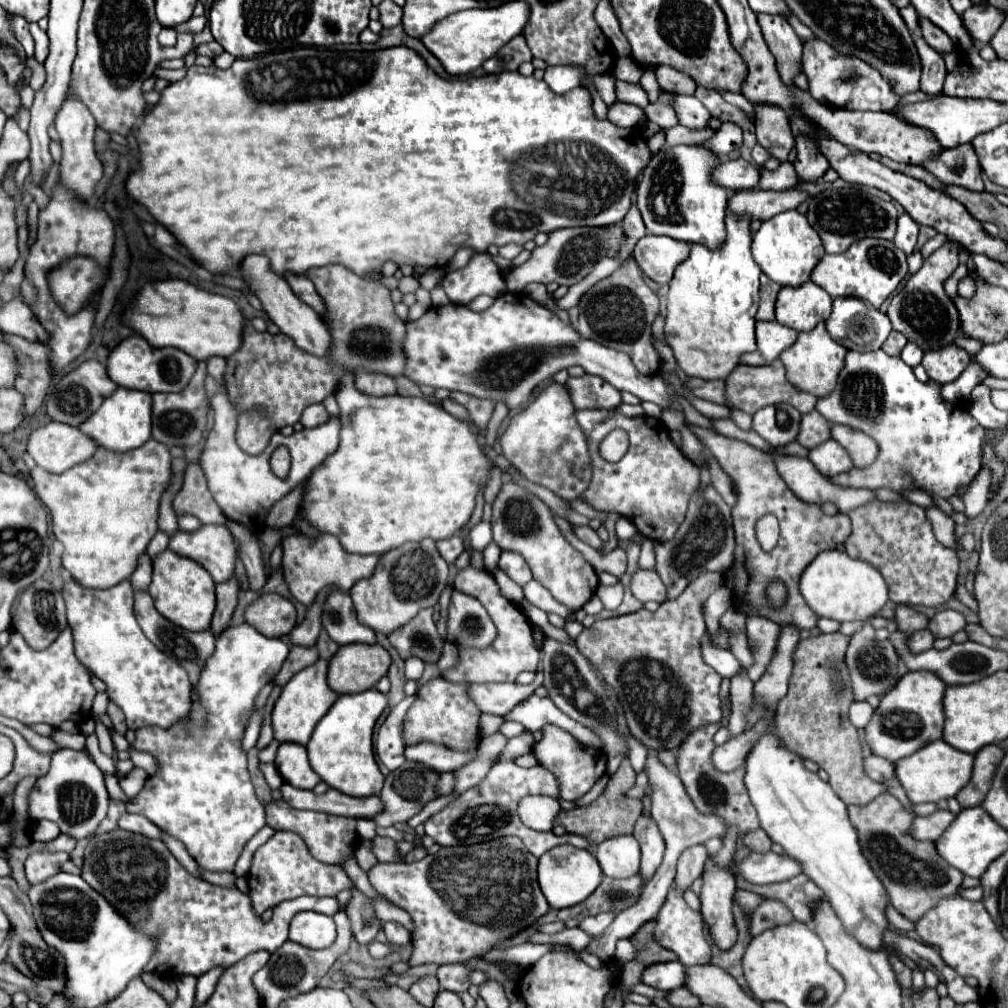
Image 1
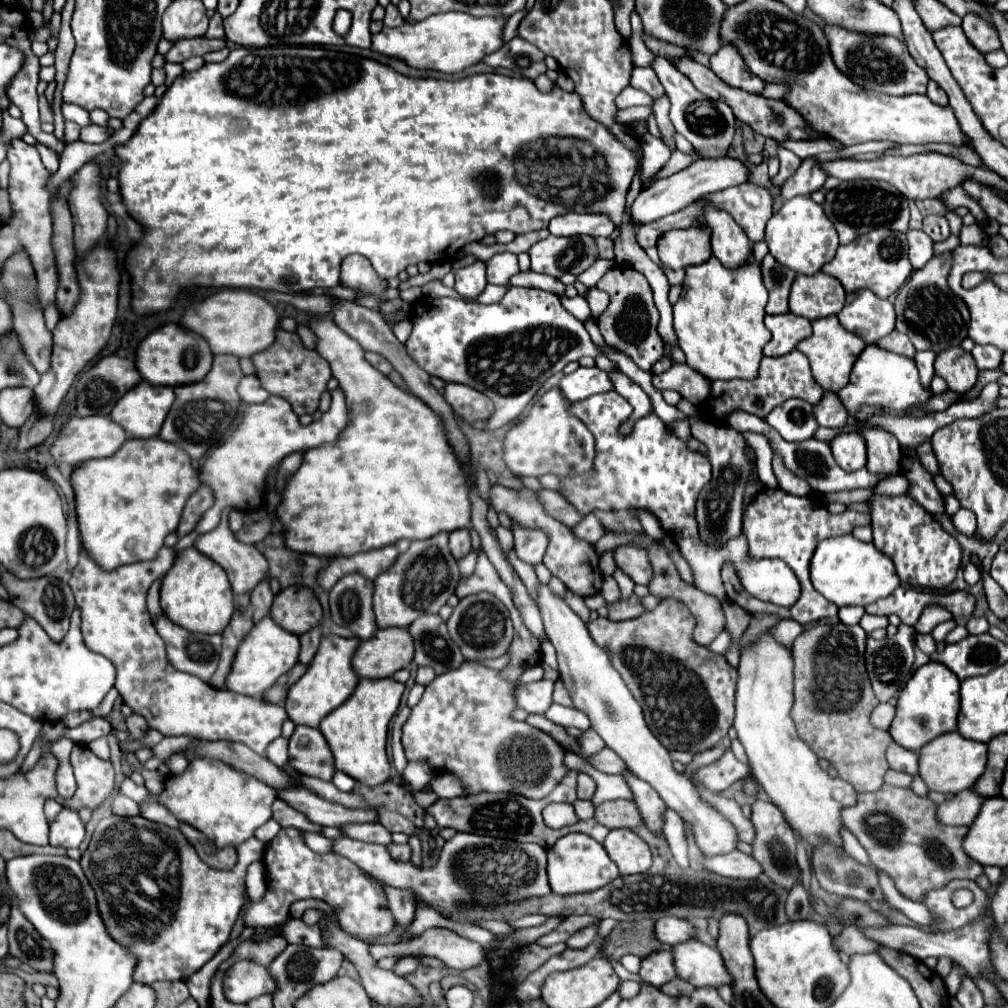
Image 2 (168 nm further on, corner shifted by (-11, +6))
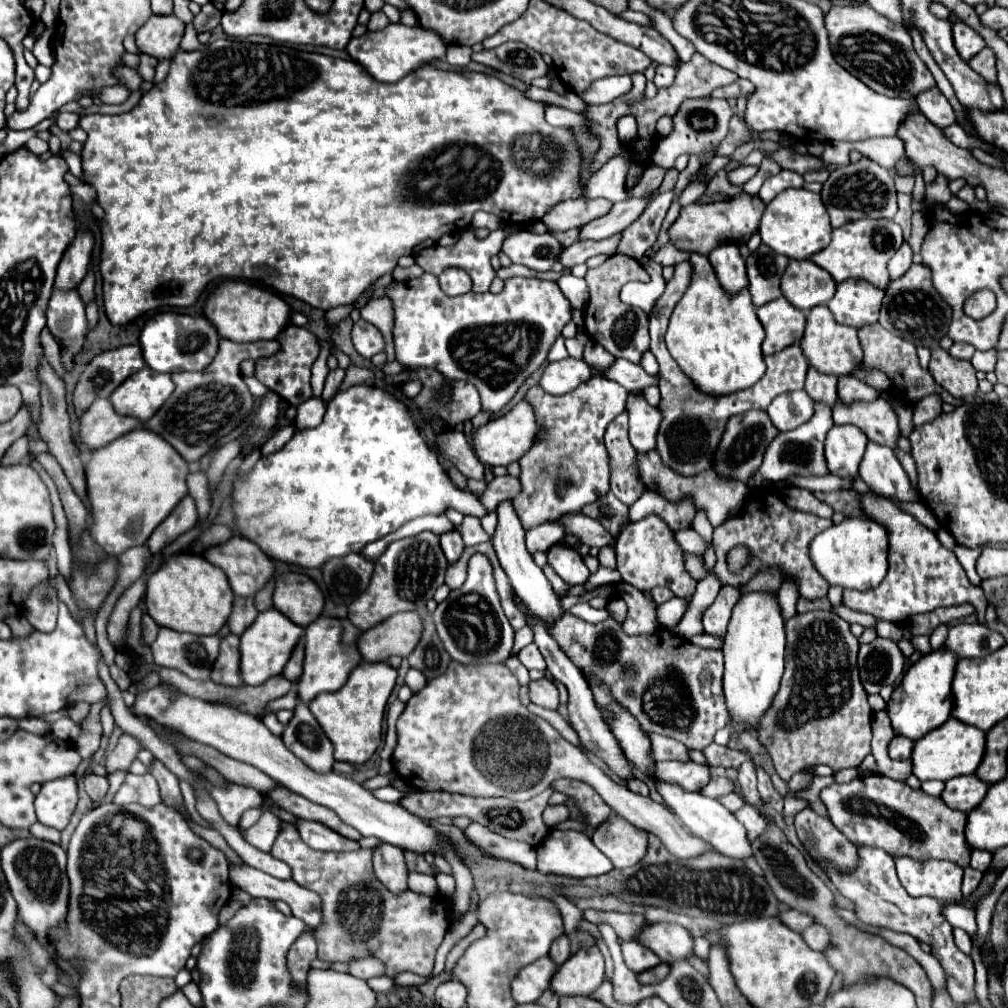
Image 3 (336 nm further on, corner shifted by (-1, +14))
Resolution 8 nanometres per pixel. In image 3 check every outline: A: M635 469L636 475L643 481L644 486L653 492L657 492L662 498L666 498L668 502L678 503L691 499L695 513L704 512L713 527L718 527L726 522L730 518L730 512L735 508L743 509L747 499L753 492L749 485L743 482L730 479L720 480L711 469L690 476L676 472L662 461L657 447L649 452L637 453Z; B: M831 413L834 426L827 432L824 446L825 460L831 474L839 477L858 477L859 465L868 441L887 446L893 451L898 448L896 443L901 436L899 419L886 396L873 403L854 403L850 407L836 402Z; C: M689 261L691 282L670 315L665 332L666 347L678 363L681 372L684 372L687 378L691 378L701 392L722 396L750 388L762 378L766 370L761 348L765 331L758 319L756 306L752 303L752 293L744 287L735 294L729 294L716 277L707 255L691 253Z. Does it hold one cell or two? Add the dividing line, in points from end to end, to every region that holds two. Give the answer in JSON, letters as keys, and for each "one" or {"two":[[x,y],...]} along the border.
{"A":"one","B":{"two":[[834,425],[854,425],[869,440]]},"C":"one"}

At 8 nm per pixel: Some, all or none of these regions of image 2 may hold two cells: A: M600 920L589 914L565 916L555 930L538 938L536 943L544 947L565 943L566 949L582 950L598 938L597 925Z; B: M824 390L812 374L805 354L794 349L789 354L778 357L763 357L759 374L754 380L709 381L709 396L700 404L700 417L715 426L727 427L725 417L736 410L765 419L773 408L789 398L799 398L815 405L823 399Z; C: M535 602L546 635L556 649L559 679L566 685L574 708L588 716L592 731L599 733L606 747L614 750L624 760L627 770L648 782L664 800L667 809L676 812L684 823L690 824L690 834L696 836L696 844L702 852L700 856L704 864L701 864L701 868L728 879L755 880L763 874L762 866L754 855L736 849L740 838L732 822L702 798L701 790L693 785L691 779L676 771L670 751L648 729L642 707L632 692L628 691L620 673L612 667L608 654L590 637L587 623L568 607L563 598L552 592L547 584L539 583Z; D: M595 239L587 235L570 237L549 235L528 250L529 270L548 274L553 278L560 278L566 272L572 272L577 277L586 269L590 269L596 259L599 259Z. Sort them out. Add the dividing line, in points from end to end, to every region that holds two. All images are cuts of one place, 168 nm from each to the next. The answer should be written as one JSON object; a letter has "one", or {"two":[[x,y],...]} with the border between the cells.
{"A":{"two":[[596,925],[590,924],[579,928],[565,942]]},"B":"one","C":{"two":[[737,849],[723,854],[705,855],[702,857]]},"D":"one"}

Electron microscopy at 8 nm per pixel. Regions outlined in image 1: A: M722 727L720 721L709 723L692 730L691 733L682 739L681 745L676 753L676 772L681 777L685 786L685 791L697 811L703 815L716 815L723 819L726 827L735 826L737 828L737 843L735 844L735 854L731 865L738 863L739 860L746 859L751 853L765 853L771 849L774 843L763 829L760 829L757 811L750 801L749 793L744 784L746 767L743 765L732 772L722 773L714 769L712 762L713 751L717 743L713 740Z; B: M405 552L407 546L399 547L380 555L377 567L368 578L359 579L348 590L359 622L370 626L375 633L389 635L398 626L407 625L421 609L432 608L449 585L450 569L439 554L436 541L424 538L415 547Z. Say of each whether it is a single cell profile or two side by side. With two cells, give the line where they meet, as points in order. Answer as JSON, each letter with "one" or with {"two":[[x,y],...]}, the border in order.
{"A":{"two":[[759,829],[751,830],[743,838],[744,843],[752,852]]},"B":"one"}

